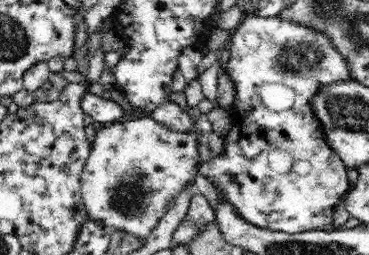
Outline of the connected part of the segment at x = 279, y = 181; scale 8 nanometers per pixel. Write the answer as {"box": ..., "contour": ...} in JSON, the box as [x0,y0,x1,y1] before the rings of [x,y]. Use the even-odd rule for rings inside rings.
{"box":[198,16,353,233],"contour":[[[245,16],[244,20],[239,24],[239,27],[233,30],[231,36],[231,57],[225,66],[225,74],[228,74],[230,79],[235,85],[235,102],[227,109],[231,115],[232,128],[228,136],[225,136],[225,156],[215,156],[215,158],[207,157],[205,161],[201,161],[198,166],[198,171],[211,179],[212,184],[215,186],[220,200],[229,203],[233,206],[233,210],[237,211],[237,215],[253,224],[254,227],[265,229],[269,231],[281,231],[288,233],[298,233],[307,231],[331,231],[335,229],[333,226],[333,211],[336,210],[335,204],[341,204],[344,196],[351,188],[349,180],[347,179],[347,166],[340,159],[340,156],[329,148],[330,142],[327,142],[325,137],[325,126],[320,123],[319,117],[313,111],[313,100],[317,94],[327,91],[327,88],[333,83],[337,82],[351,82],[353,81],[352,68],[349,66],[348,58],[341,54],[339,49],[336,48],[332,38],[312,28],[312,26],[305,26],[300,22],[294,20],[286,20],[283,16]]]}

